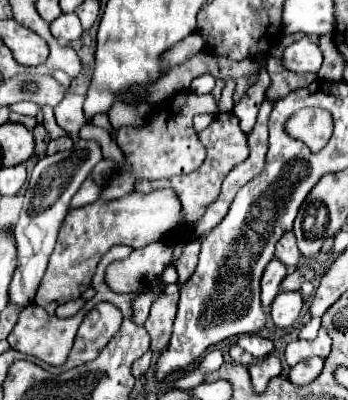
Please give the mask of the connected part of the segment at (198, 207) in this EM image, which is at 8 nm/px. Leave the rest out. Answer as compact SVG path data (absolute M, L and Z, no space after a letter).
M220 113L214 117L214 121L198 133L198 139L206 145L206 161L202 163L202 167L190 175L180 175L180 177L172 177L172 179L160 179L160 181L138 181L134 183L134 191L136 193L150 193L150 191L156 191L156 189L162 189L162 187L170 187L176 191L178 195L178 201L182 205L182 223L172 229L166 239L168 241L178 241L182 233L190 231L194 227L196 221L202 219L206 207L210 203L214 203L220 195L220 185L224 181L224 177L228 175L228 171L242 163L244 159L248 159L248 145L246 145L246 135L242 133L242 129L238 127L238 117L234 113Z

